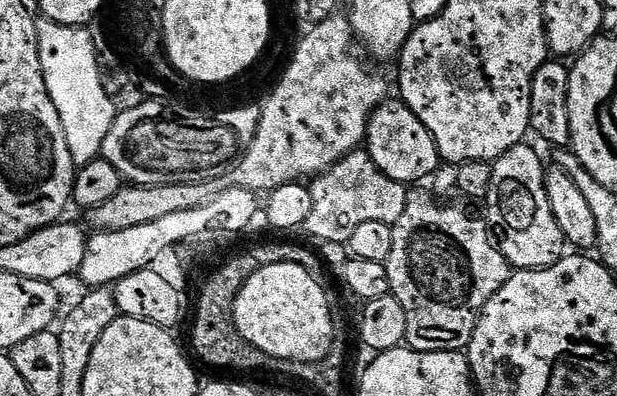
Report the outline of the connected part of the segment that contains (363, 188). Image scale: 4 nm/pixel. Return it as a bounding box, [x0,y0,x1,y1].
[304,149,408,244]

